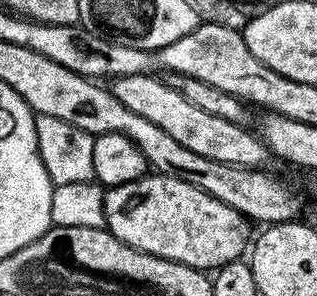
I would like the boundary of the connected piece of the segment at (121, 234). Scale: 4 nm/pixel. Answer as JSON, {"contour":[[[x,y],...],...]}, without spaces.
{"contour":[[[155,172],[145,173],[144,177],[127,182],[121,186],[113,186],[104,196],[104,226],[114,237],[122,240],[130,248],[141,250],[164,258],[167,262],[186,264],[201,272],[215,272],[220,267],[237,261],[240,254],[249,249],[249,219],[239,214],[230,204],[222,204],[222,200],[214,200],[202,188],[194,188],[194,184],[186,184],[186,180],[171,178]]]}

